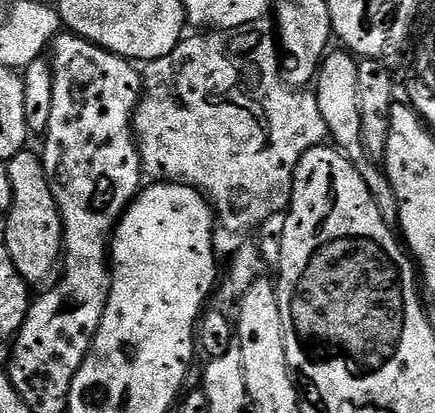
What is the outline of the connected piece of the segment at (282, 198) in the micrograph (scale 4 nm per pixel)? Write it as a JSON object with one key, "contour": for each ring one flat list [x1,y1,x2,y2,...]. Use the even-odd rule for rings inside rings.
{"contour":[[270,17,260,21,248,21,248,25,240,25,236,29,194,33,191,39,190,36,183,38,178,47,172,49,172,53,145,64,142,100,134,110,132,126,143,172,154,181,181,181,198,188,203,195,212,200,216,208,217,222,221,226,223,223,230,231,250,231,253,227,268,222,273,215,281,216,290,206,290,193,294,189,294,170,298,167,300,157,304,157,308,149,325,144,328,139,324,116,320,113,315,92,310,89,295,89,284,78,280,62,280,44,276,38,276,23]]}

